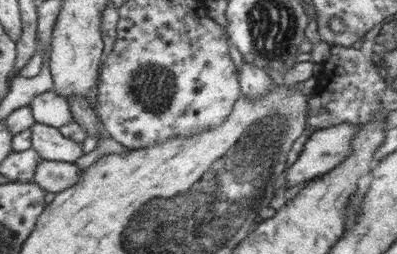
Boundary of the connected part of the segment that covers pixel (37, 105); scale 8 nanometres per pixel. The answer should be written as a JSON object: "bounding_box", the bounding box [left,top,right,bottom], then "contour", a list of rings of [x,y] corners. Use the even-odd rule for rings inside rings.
{"bounding_box":[30,90,75,128],"contour":[[[55,90],[36,96],[31,101],[30,107],[36,122],[41,124],[61,128],[65,124],[75,122],[67,97],[60,95]]]}

